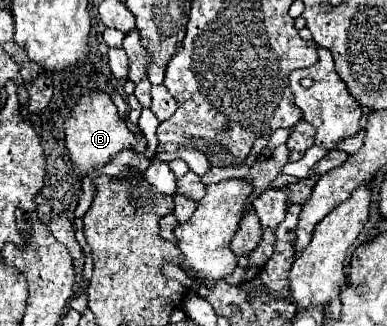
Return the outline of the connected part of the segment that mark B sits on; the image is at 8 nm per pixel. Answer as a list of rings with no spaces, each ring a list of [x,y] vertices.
[[[92,92],[92,94],[80,98],[80,102],[74,106],[70,118],[64,122],[64,132],[66,132],[68,154],[70,154],[71,162],[80,172],[80,176],[88,176],[90,172],[100,170],[126,148],[132,148],[138,154],[146,152],[146,138],[142,134],[134,134],[126,126],[126,122],[120,118],[112,98],[104,92]]]

